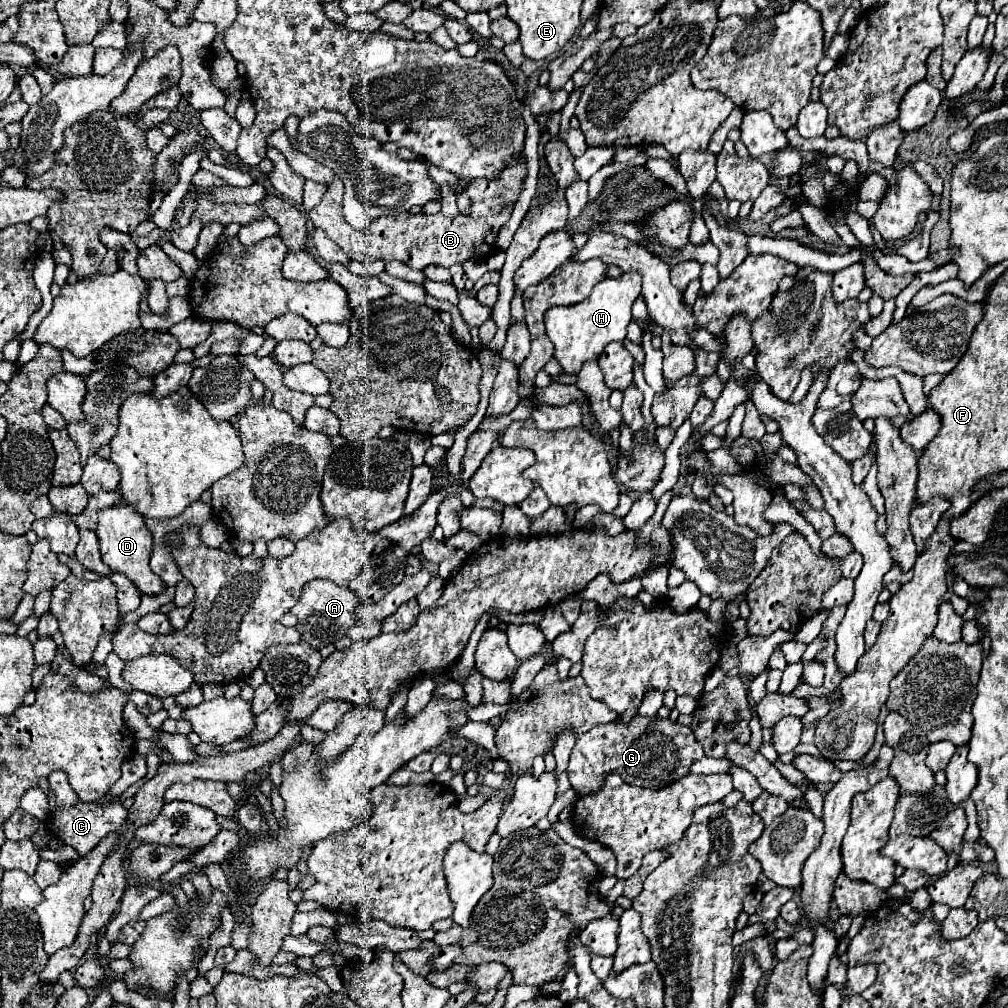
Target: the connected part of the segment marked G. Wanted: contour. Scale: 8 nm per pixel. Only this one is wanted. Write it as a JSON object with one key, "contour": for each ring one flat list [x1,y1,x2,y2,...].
{"contour":[[637,715,637,719,633,719,627,727,619,727,617,723,607,723,607,725,595,725,591,731,577,735,577,743,571,751,567,775,569,775,569,781,577,795,597,793,603,787,605,777,609,773,617,773,629,785,661,789,665,785,671,785,671,783,683,779,689,773,691,765,697,763,701,757,703,757,703,747,699,747,699,743,691,735,689,727,677,725,677,723,673,723,669,719,661,719,661,717,639,717]]}

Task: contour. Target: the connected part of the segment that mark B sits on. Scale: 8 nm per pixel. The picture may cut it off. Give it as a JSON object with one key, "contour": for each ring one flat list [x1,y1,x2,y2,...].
{"contour":[[521,155,519,161,509,163,509,167,499,175,499,179,479,179,465,185,465,191,471,199,471,217,459,215,455,219,447,219,443,215,423,215,423,213,399,213,395,217,381,217,373,219,371,225,365,231,359,231,351,227,343,213,341,213,341,199,343,199,343,183,341,179,335,179,331,185,327,185,327,193,321,199,321,203,309,211,309,219,315,223,315,227,323,229,331,241,335,241,353,261,403,261,411,269,423,269,427,265,443,265,451,267,459,261,469,261,475,257,485,257,493,253,495,237,501,229,501,225,507,223,511,209,503,211,499,203,515,203,519,199,521,181,525,177,525,157]]}

